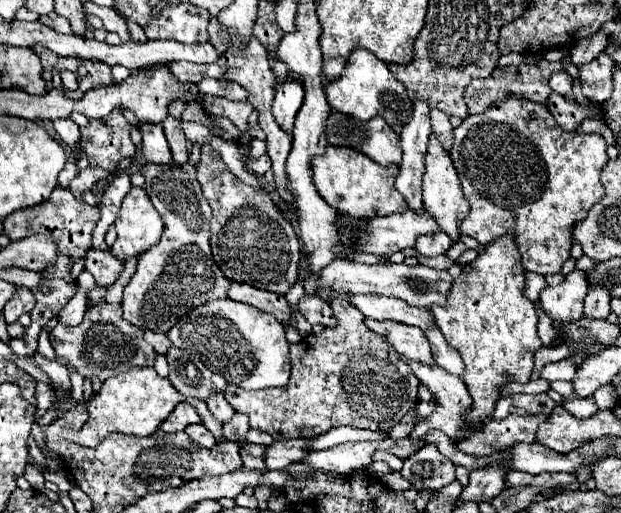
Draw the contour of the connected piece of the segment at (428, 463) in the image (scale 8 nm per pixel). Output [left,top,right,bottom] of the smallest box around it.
[400,444,456,490]

